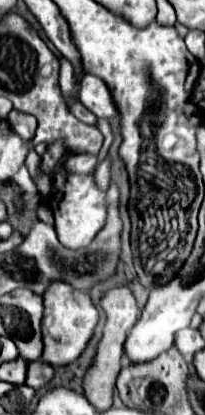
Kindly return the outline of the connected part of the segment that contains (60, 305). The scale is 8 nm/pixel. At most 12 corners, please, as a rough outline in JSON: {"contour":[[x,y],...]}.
{"contour":[[51,284],[43,296],[43,360],[75,362],[99,312],[89,294]]}

